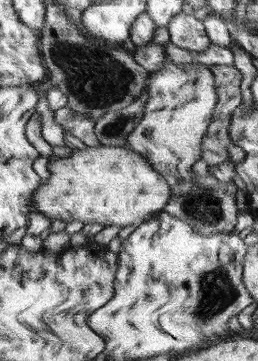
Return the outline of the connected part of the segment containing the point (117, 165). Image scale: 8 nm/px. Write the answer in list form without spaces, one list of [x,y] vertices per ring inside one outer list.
[[[99,146],[98,148],[86,147],[84,150],[75,149],[71,155],[65,158],[57,158],[48,164],[51,176],[47,181],[43,180],[42,186],[34,195],[32,209],[38,210],[53,221],[64,219],[86,223],[100,223],[104,227],[116,225],[138,226],[149,221],[156,214],[165,209],[174,195],[174,182],[166,177],[142,154],[133,151],[129,147]]]

